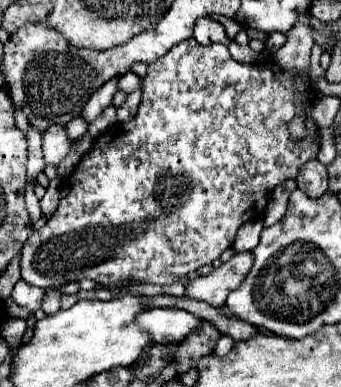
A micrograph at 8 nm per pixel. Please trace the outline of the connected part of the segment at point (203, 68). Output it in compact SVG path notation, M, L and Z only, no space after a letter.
M188 39L186 43L174 45L168 55L156 59L148 65L148 73L144 77L142 89L142 103L138 115L128 123L116 123L104 135L100 135L94 143L94 149L82 157L78 167L62 181L62 197L54 215L46 221L40 231L34 231L22 247L20 271L22 279L28 285L42 287L42 289L60 289L72 281L92 279L100 285L110 289L128 283L128 281L142 281L142 283L156 283L156 285L172 285L178 281L180 275L188 275L198 267L212 263L220 257L226 247L232 247L236 231L242 223L262 217L264 207L272 195L272 189L286 179L296 179L298 169L318 155L318 143L314 137L304 137L302 143L292 143L288 133L288 121L294 117L294 87L292 77L284 73L276 63L262 63L262 65L242 65L234 61L228 49L220 43L214 45L200 45L196 39Z

